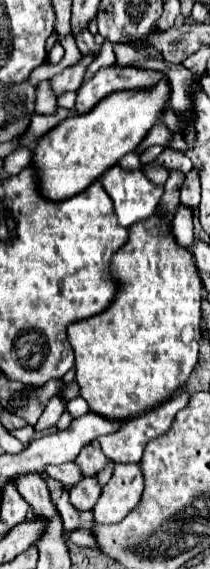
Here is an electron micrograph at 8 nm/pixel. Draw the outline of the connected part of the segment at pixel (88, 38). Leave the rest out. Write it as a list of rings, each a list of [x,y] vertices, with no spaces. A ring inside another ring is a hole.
[[[87,30],[83,36],[79,36],[77,38],[77,48],[81,50],[81,54],[99,54],[99,44],[95,42],[95,38],[93,38],[93,34]]]

